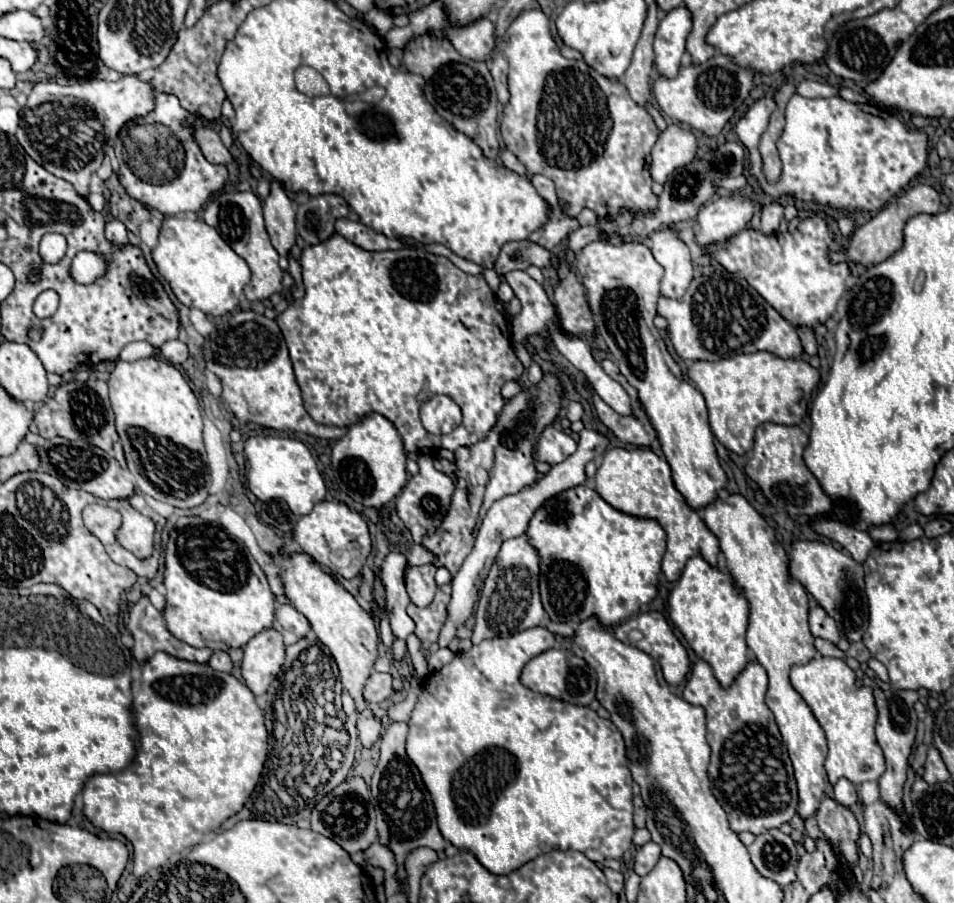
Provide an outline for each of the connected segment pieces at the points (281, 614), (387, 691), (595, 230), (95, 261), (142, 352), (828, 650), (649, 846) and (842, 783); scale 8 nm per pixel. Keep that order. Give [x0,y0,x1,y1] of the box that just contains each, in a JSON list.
[[277,605,311,639],[365,673,393,705],[567,225,599,253],[69,251,109,285],[119,341,159,361],[815,639,845,659],[633,841,661,877],[835,779,857,807]]

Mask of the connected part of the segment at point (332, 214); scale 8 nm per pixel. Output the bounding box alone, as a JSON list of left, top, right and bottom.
[297,195,349,245]

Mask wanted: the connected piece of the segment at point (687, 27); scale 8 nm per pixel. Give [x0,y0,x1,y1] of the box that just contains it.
[655,7,691,77]

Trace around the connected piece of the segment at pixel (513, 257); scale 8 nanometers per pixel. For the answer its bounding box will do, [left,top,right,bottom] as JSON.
[495,241,555,275]

